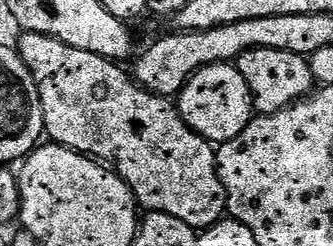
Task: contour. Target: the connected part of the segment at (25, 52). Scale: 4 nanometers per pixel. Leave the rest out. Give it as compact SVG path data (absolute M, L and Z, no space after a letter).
M24 32L21 35L18 51L22 62L30 70L30 74L36 83L36 89L42 102L42 114L44 115L44 131L47 139L53 144L60 144L64 148L72 148L75 152L82 152L86 156L95 158L100 162L107 162L130 186L130 190L136 196L137 205L148 212L161 212L162 214L174 214L174 218L182 218L190 227L203 230L211 228L219 220L225 219L228 199L224 193L224 187L220 181L220 175L216 169L216 148L207 140L203 140L185 120L180 117L179 107L167 96L155 96L147 88L141 88L131 75L123 72L119 63L102 58L98 54L90 54L86 50L74 50L74 46L66 46L66 42L58 42L49 36Z

